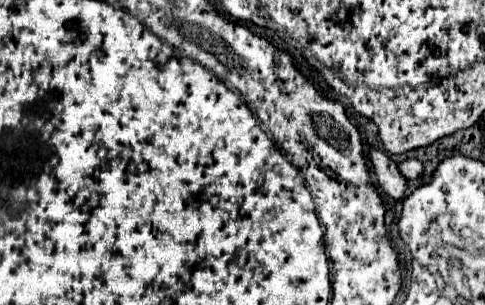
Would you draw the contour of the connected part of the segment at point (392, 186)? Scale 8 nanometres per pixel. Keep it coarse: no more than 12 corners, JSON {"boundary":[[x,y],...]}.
{"boundary":[[370,150],[380,188],[400,200],[408,180],[382,150]]}

